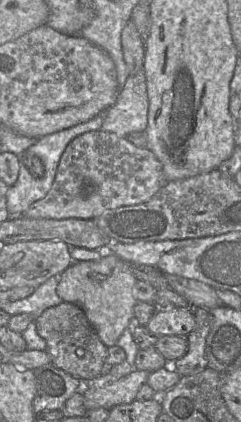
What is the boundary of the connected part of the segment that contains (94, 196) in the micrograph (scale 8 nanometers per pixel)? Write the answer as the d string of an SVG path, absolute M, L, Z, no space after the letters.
M103 130L88 131L75 137L65 148L54 182L47 195L34 202L24 215L37 219L97 219L110 210L150 200L167 183L163 167L148 148L140 148L124 138Z

